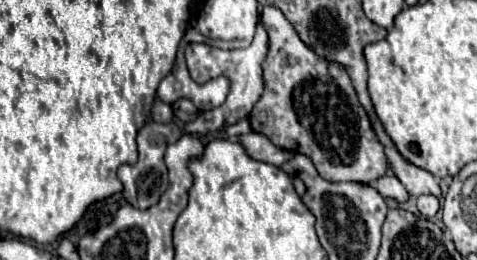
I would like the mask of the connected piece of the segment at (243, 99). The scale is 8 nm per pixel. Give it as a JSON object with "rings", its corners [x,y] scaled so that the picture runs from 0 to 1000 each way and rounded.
{"rings":[[[543,88],[539,127],[535,127],[530,165],[514,188],[488,188],[488,196],[468,196],[459,181],[438,181],[430,165],[400,165],[388,188],[388,219],[392,219],[392,258],[400,273],[400,296],[413,319],[430,319],[438,304],[451,296],[476,296],[484,312],[484,342],[480,365],[472,381],[472,396],[455,419],[417,435],[411,458],[396,465],[388,481],[392,512],[468,512],[468,481],[493,481],[505,458],[514,458],[530,404],[539,396],[539,381],[551,358],[551,288],[547,288],[547,242],[560,212],[560,119],[551,112],[551,96]]]}

